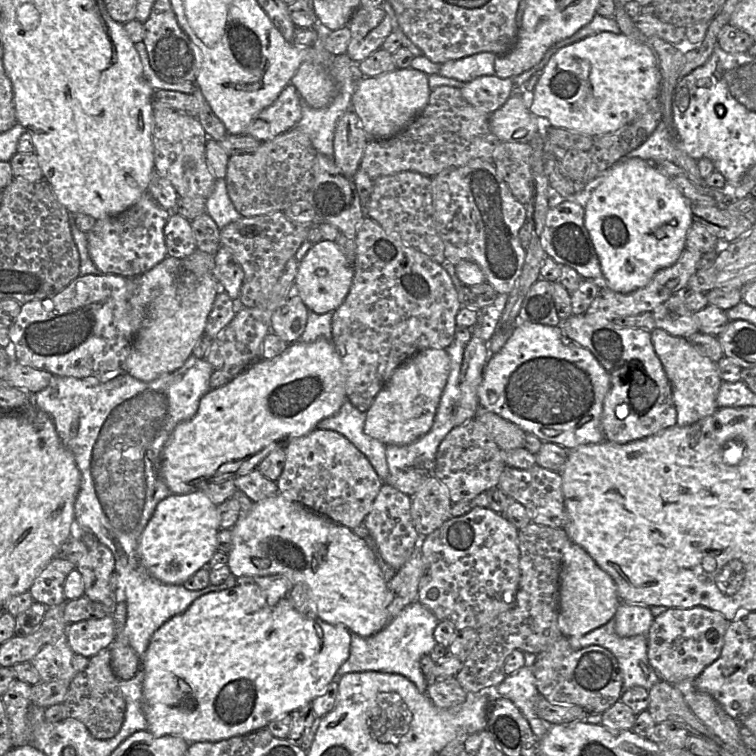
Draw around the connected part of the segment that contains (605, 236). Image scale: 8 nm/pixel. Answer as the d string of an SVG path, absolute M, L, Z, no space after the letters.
M640 157L623 158L599 177L600 179L592 184L592 191L587 193L582 201L584 207L584 224L598 255L605 285L616 292L630 293L647 286L658 271L674 265L680 258L686 247L688 230L694 223L691 209L692 202L681 193L666 174L661 172L653 163Z

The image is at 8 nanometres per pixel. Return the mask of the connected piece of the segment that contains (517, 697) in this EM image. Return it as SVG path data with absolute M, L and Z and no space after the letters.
M524 666L514 674L507 676L492 693L510 699L519 708L538 740L546 734L549 725L554 725L548 724L536 714L539 692L532 667Z

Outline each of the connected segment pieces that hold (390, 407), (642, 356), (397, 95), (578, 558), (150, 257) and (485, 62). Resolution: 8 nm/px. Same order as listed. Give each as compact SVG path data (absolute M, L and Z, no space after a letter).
M424 349L402 363L377 393L366 411L364 432L385 445L407 445L431 428L450 372L445 349Z
M572 314L560 320L564 334L589 349L609 373L611 388L603 402L601 427L604 439L625 444L661 432L677 424L671 382L655 352L651 332L624 328L602 317Z
M412 67L385 72L376 76L363 76L356 82L351 109L371 139L390 138L410 125L426 107L431 89L428 76Z
M568 540L562 550L559 584L558 627L565 637L581 637L607 624L621 600L612 577L579 545Z
M149 194L141 198L125 211L96 220L88 232L89 254L101 274L122 277L138 277L151 270L167 257L164 228L171 213L161 207Z
M480 52L440 64L438 74L462 82L469 82L483 75L495 75L494 61L496 55L491 52Z

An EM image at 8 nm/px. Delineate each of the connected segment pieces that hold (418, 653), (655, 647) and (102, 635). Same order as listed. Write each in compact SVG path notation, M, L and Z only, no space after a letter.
M419 601L407 605L375 635L362 638L351 632L349 658L340 666L337 678L351 672L396 673L409 679L419 692L427 692L427 680L420 669L420 659L437 645L434 630L438 624L435 615Z
M702 606L667 609L655 617L647 634L650 665L663 682L694 680L719 658L730 622L720 612Z
M112 616L88 619L69 624L67 640L75 654L90 658L115 639L115 622Z

